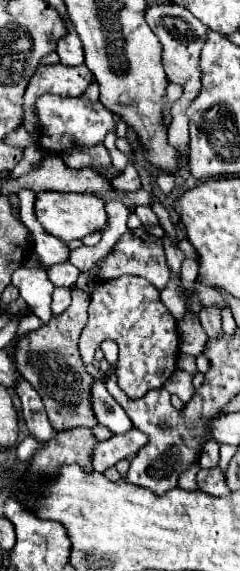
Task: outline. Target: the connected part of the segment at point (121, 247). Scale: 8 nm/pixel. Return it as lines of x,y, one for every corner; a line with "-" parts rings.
137,228
137,230
127,230
115,244
115,248
101,260
97,262
91,270
89,276
95,282
107,282
113,278
119,278
123,274
131,274
131,276
141,276
145,280
149,280
159,292
173,280
173,274
169,270
167,258
165,258
165,248
163,248
163,240
153,236
151,232
147,232
145,228

